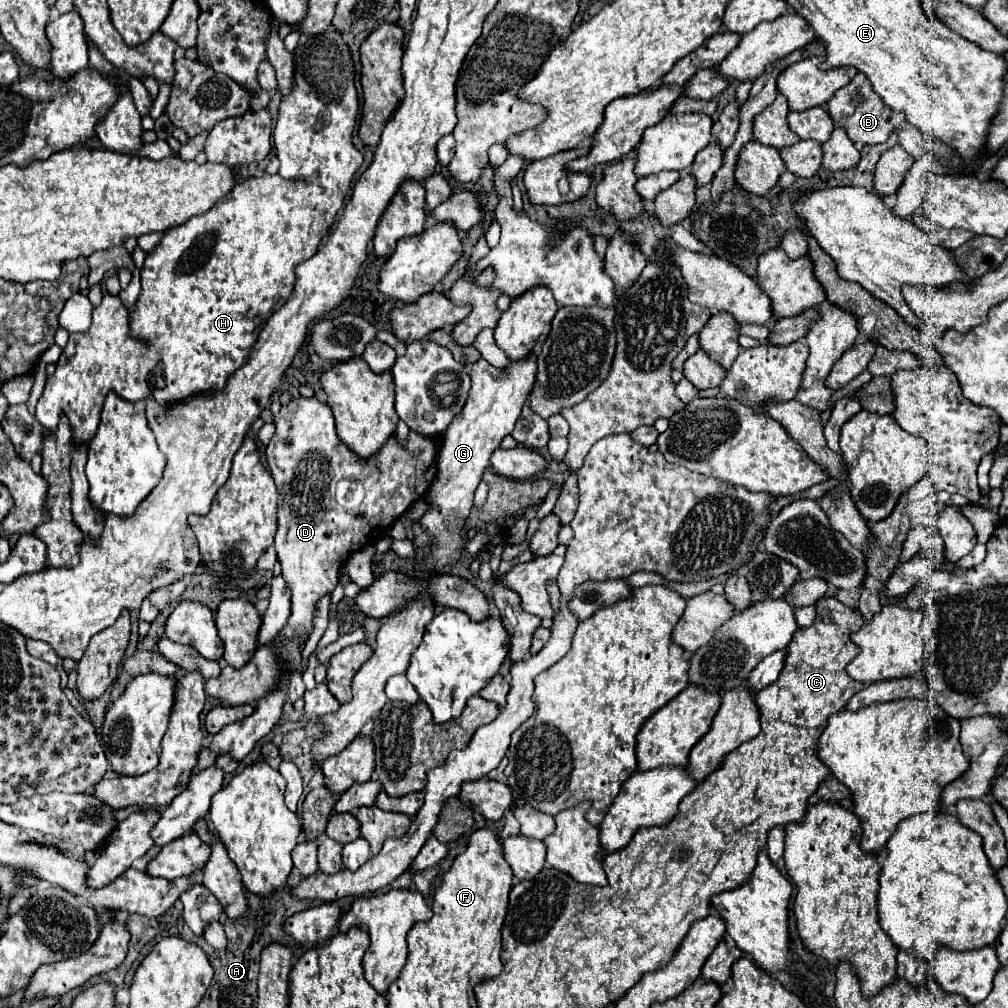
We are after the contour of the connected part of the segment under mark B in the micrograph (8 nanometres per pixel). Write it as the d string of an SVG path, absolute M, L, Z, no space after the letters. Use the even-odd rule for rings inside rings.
M861 72L847 86L843 86L839 92L833 94L833 98L827 102L827 110L829 110L829 116L833 118L835 126L843 128L855 144L885 142L889 138L889 134L905 122L903 114L891 110L889 106L885 106L885 102L881 102L881 98L873 92L869 80ZM855 94L863 94L863 102L855 102Z

